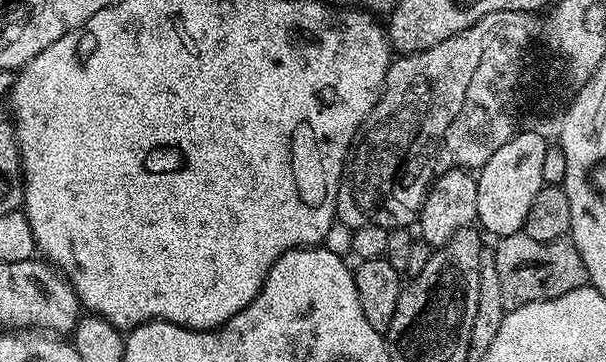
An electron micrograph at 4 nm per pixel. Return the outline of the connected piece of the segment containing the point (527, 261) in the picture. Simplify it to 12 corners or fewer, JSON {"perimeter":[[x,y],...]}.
{"perimeter":[[571,239],[495,241],[505,309],[588,284]]}

